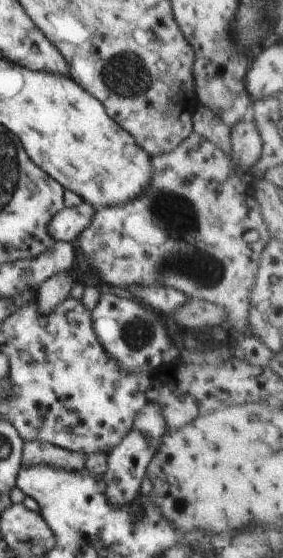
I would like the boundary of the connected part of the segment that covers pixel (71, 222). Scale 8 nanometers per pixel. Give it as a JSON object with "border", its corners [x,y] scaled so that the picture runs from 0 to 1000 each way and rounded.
{"border":[[[297,362],[258,371],[226,371],[177,396],[173,418],[198,432],[254,434],[318,405],[336,380],[322,366]]]}

